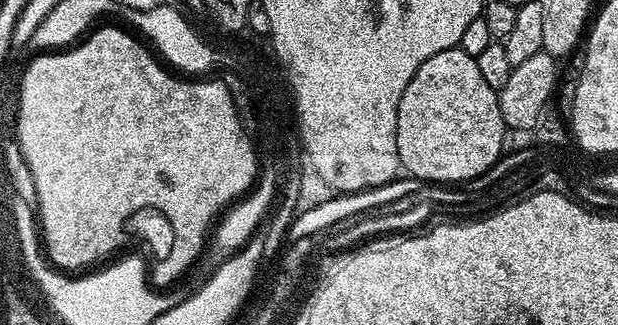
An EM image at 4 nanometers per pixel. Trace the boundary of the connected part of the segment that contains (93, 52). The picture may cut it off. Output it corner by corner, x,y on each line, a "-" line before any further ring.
103,32
103,36
95,36
87,48
79,48
75,56
39,60
39,64
31,68
31,76
27,76
27,92
23,92
23,156
32,174
32,182
36,184
40,218
47,219
47,240
51,240
51,252
55,252
59,264
83,264
83,260
91,260
94,254
109,254
118,249
123,215
131,212
132,206
155,204
171,215
172,224
177,228
177,251
172,255
174,267
171,272
179,272
179,268
191,260
195,248
199,248
211,212
251,180
251,148
247,148
247,140
243,140
243,132
239,132
239,120
234,118
227,92
223,92
219,84
175,84
175,80
167,80
167,76
147,60
147,52
135,48
135,44
131,44
127,36
119,36
119,32

